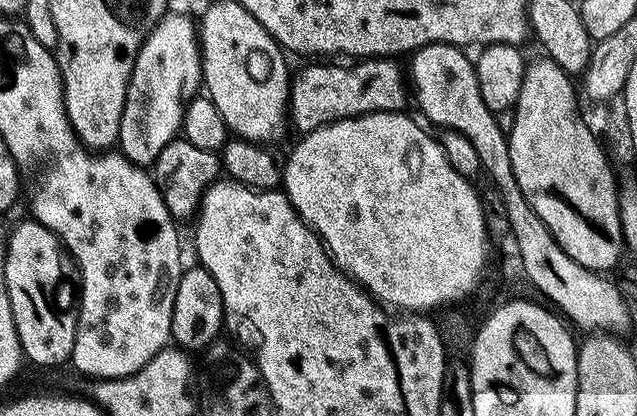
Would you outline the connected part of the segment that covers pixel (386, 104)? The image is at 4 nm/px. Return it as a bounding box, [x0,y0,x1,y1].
[288,57,410,135]

